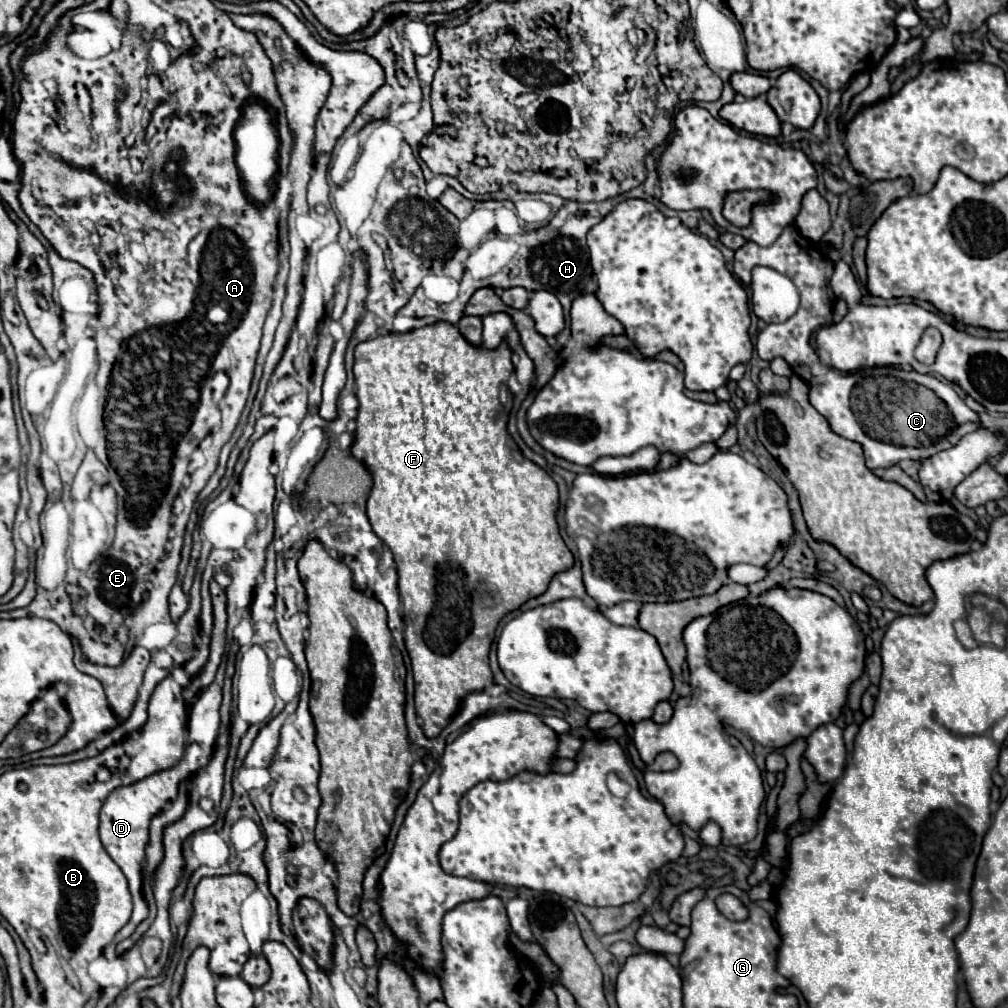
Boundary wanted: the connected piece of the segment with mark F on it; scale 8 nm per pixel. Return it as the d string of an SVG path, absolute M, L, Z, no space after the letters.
M439 322L439 324L417 328L405 334L381 334L373 340L357 344L353 372L355 372L355 384L357 384L355 394L359 398L359 414L355 420L357 428L355 428L355 442L351 446L351 452L359 462L365 464L365 468L373 476L373 488L367 500L367 518L371 522L373 532L379 536L379 540L385 542L385 546L393 552L393 560L397 564L397 574L399 574L397 588L403 600L405 648L409 652L413 678L415 678L415 710L417 710L417 716L421 718L423 734L427 738L435 738L449 724L449 720L453 718L453 714L457 712L459 704L463 702L467 694L483 690L489 684L493 684L493 674L489 668L487 654L489 654L499 620L505 614L517 610L529 598L541 596L547 590L551 578L571 568L575 560L559 534L559 524L555 516L559 510L557 484L543 468L539 468L537 464L521 456L517 444L507 432L507 418L513 406L511 402L513 396L507 388L503 388L503 402L499 400L501 384L505 386L509 376L513 374L511 350L507 342L503 342L495 350L477 348L477 346L471 346L453 324Z

